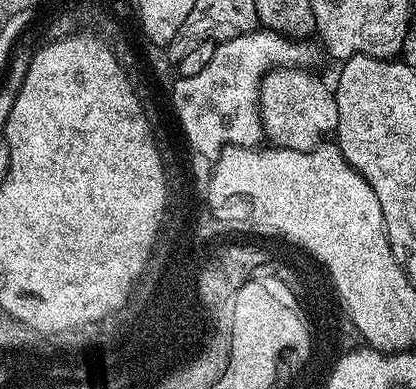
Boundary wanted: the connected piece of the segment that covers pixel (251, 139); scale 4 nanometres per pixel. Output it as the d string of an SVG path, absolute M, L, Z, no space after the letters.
M257 30L236 40L223 41L212 60L200 74L177 79L170 95L177 99L177 108L184 125L192 136L196 151L216 157L225 148L256 148L265 139L260 118L260 85L264 76L274 68L291 66L311 69L316 60L316 48L312 42L290 40L276 32Z

